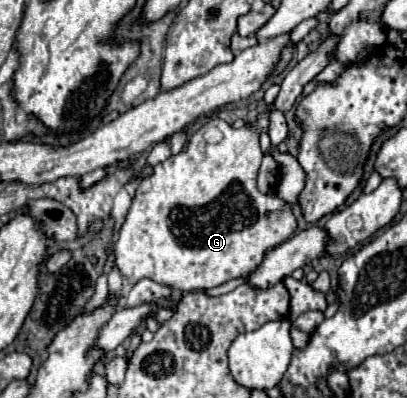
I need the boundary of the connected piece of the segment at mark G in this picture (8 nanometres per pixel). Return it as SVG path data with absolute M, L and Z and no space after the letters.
M214 116L192 134L186 150L154 166L154 174L140 182L120 230L120 240L114 244L116 266L130 284L150 278L182 292L214 288L246 276L262 262L268 250L286 242L294 234L296 218L288 202L272 194L262 194L256 188L256 176L264 156L258 136L266 130L268 116L260 116L258 122L242 128L232 128L228 122Z

